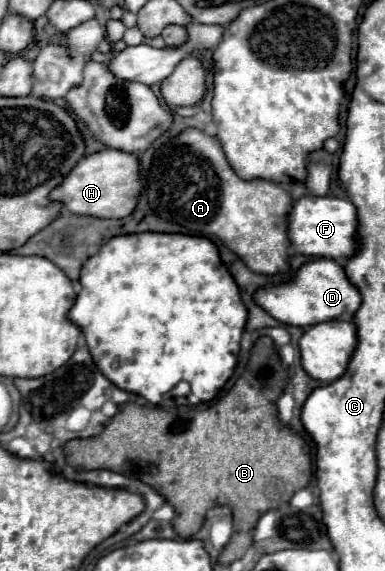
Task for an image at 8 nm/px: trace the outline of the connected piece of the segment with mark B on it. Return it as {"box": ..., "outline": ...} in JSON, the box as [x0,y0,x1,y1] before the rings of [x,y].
{"box":[63,337,313,537],"outline":[[[261,337],[257,339],[251,351],[251,361],[243,377],[245,381],[241,379],[239,385],[233,385],[233,389],[225,397],[221,397],[219,403],[203,411],[197,411],[193,407],[179,407],[175,409],[175,413],[165,411],[161,407],[151,407],[151,405],[141,407],[137,403],[125,403],[131,407],[125,409],[119,407],[119,413],[105,425],[101,437],[71,439],[69,443],[65,443],[63,451],[67,463],[71,467],[81,467],[85,471],[103,469],[103,465],[107,469],[109,465],[109,471],[137,477],[143,483],[151,485],[167,499],[167,503],[175,507],[173,527],[181,537],[195,535],[203,525],[205,513],[215,505],[229,505],[233,509],[235,531],[253,531],[263,513],[285,505],[297,489],[307,487],[313,475],[307,441],[301,435],[293,433],[277,417],[275,401],[281,397],[287,385],[287,377],[289,377],[289,367],[281,361],[275,343],[271,339]]]}

